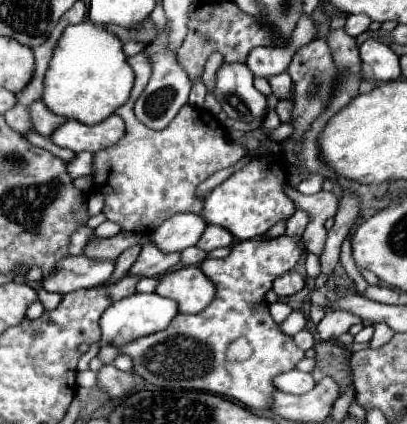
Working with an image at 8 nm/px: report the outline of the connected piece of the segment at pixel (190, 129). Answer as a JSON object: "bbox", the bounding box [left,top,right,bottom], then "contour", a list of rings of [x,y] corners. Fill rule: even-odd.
{"bbox":[93,54,245,232],"contour":[[[145,54],[129,58],[129,64],[135,72],[135,86],[127,104],[123,104],[117,114],[125,118],[127,132],[111,148],[99,150],[93,156],[93,188],[103,194],[105,206],[103,214],[107,220],[121,226],[125,232],[151,232],[161,226],[167,218],[179,212],[199,212],[203,200],[195,198],[195,188],[207,180],[217,170],[233,166],[245,156],[245,148],[231,146],[227,142],[227,132],[219,120],[201,108],[185,104],[171,120],[165,130],[151,130],[143,126],[135,114],[133,106],[141,92],[145,90],[152,74],[152,68]]]}

